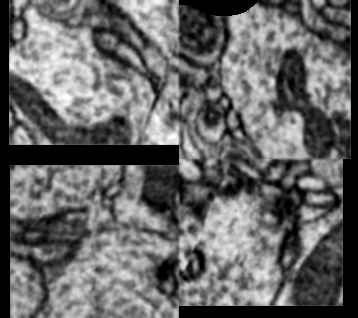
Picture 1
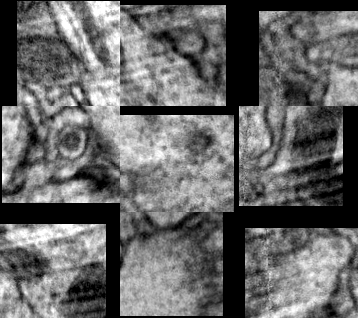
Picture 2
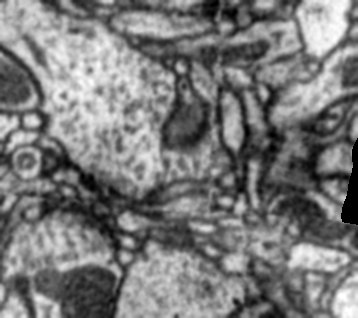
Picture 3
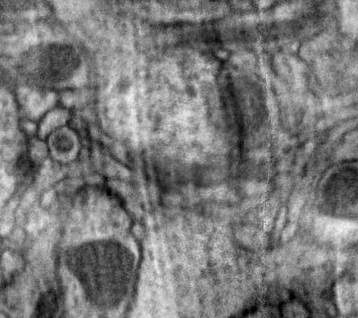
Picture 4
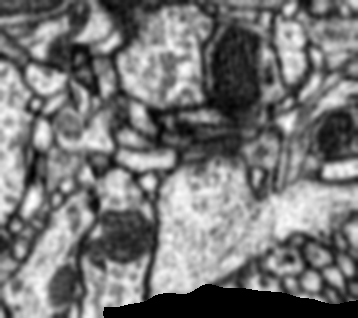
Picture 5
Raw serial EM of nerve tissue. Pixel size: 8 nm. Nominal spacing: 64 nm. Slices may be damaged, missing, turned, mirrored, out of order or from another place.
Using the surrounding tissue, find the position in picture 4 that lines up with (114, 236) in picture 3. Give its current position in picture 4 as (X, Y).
(128, 208)

